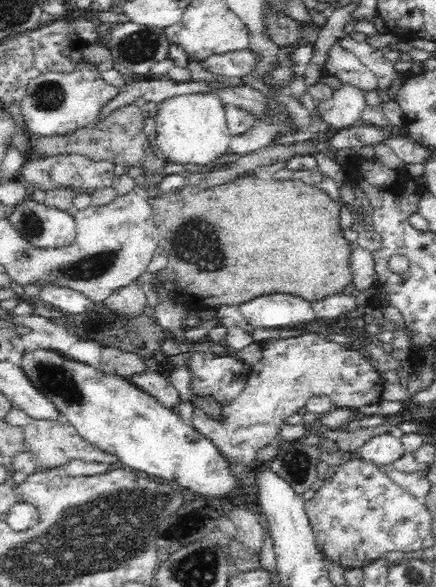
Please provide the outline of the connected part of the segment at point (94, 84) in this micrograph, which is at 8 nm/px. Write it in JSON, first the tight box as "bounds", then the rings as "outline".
{"bounds":[19,60,120,137],"outline":[[[77,60],[72,67],[74,67],[75,71],[73,72],[61,72],[61,70],[51,70],[42,74],[39,74],[37,77],[34,77],[26,87],[25,95],[22,97],[22,100],[19,103],[19,108],[21,114],[23,115],[23,120],[27,125],[27,132],[30,134],[31,137],[48,137],[48,136],[63,136],[76,130],[81,130],[89,125],[93,125],[97,121],[97,115],[100,113],[101,107],[103,107],[108,101],[111,101],[118,93],[120,88],[114,87],[111,83],[108,83],[103,79],[103,75],[101,75],[101,71],[95,67],[95,63],[91,63],[88,60]]]}

